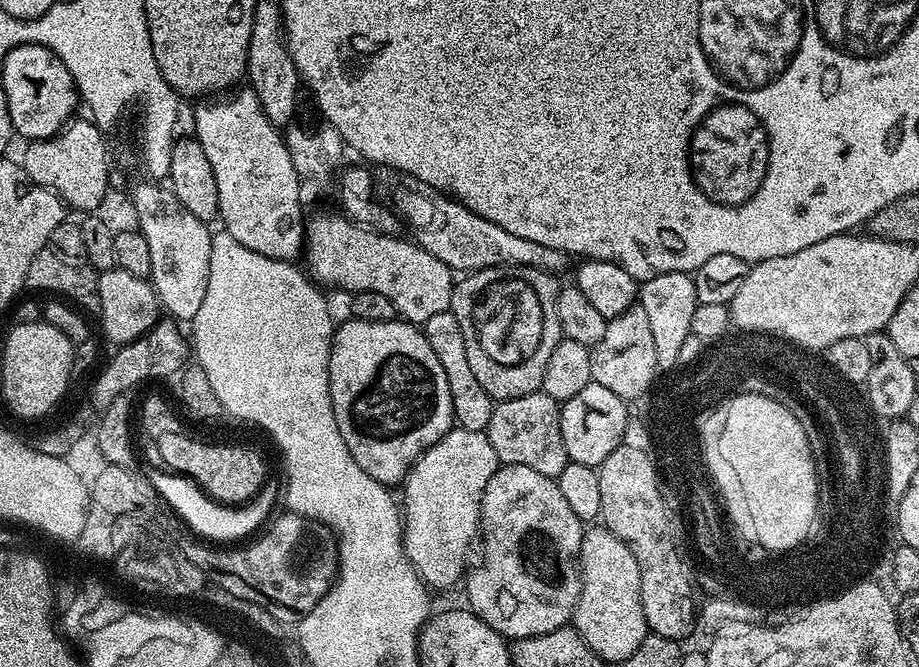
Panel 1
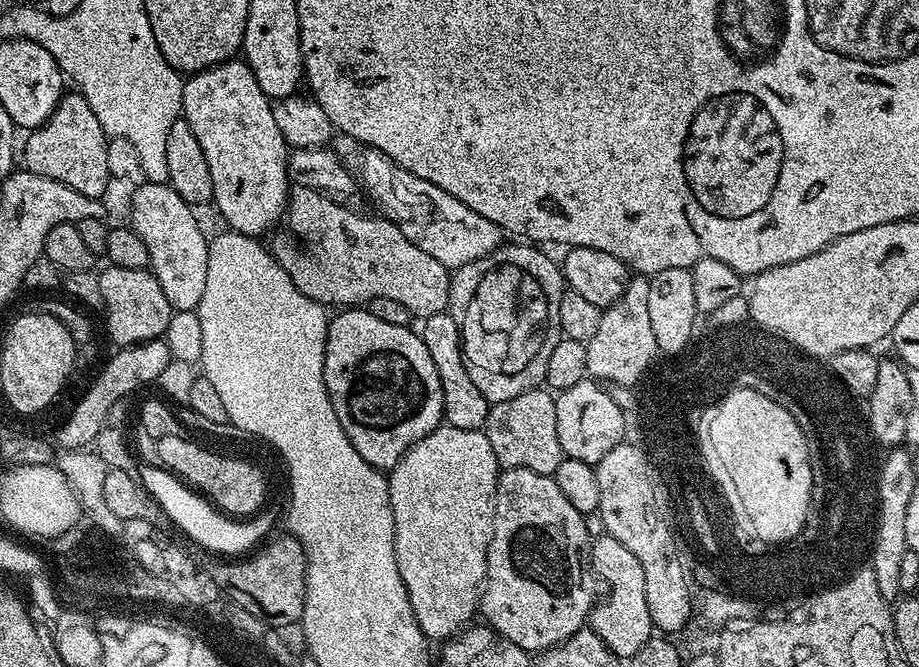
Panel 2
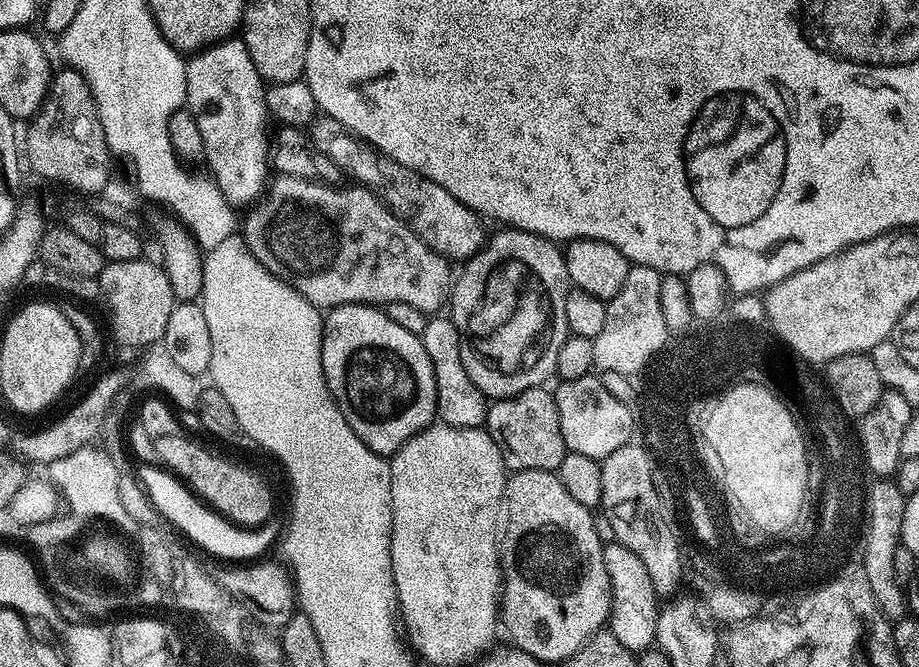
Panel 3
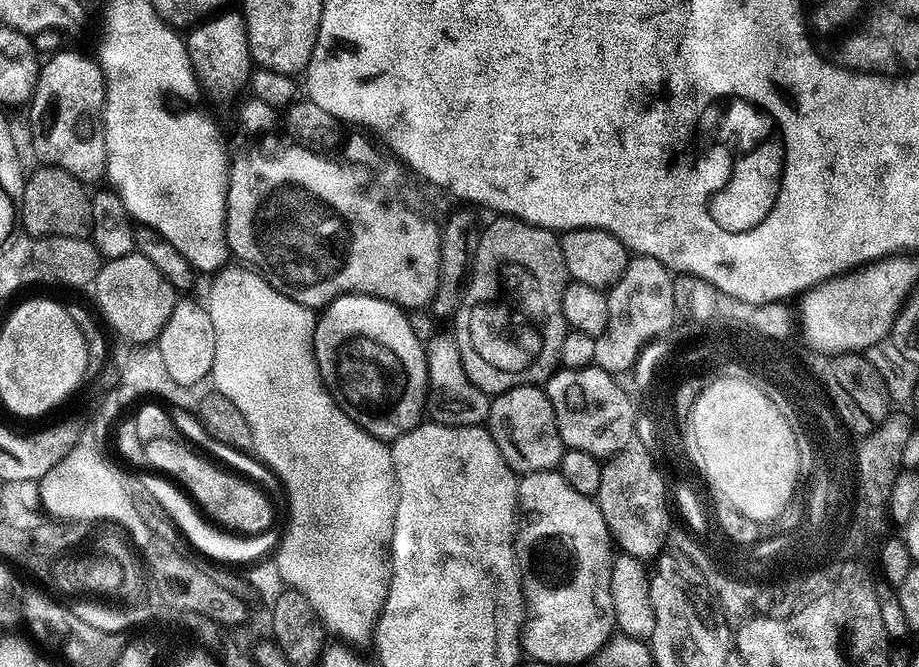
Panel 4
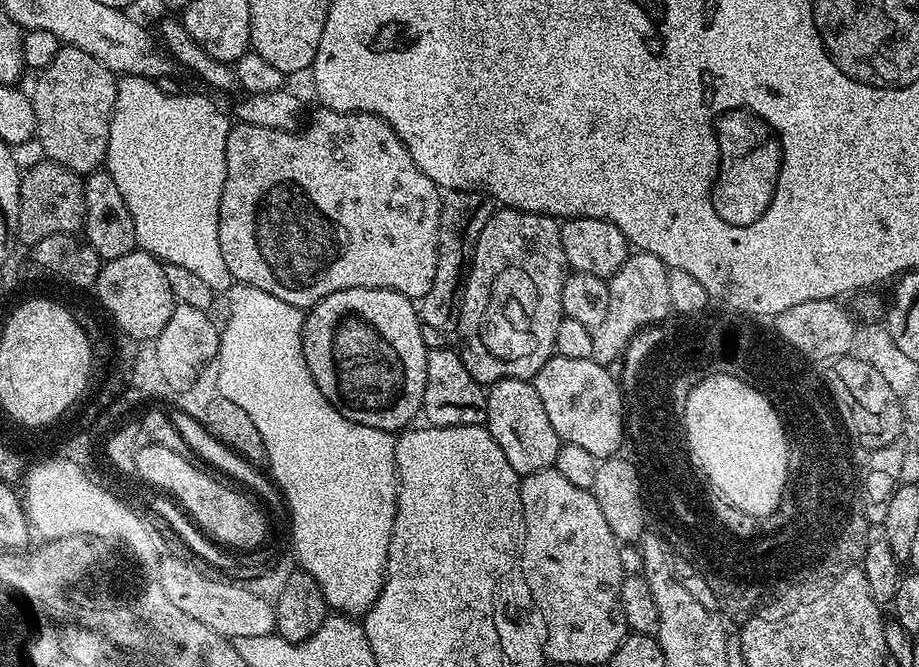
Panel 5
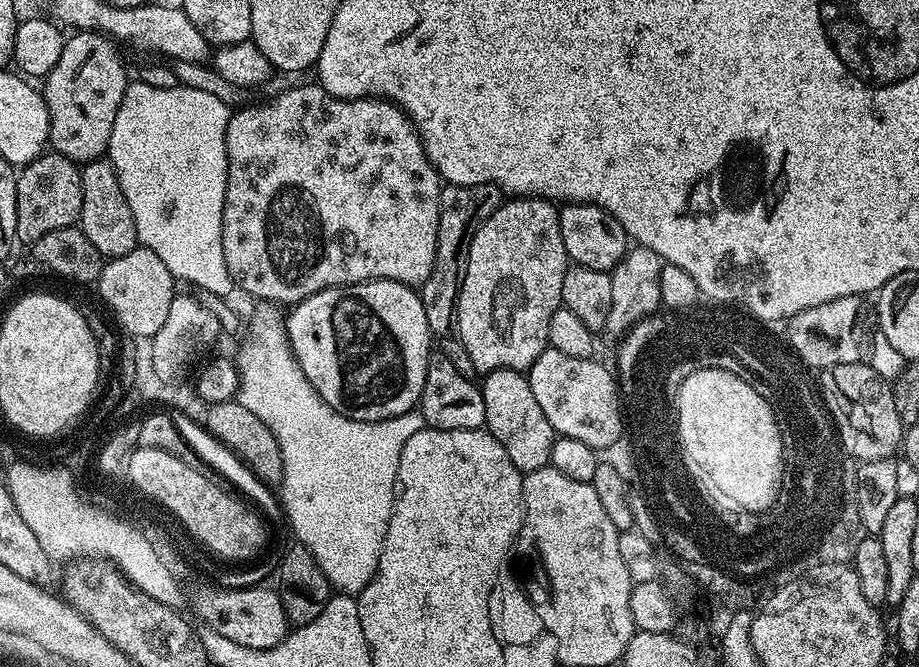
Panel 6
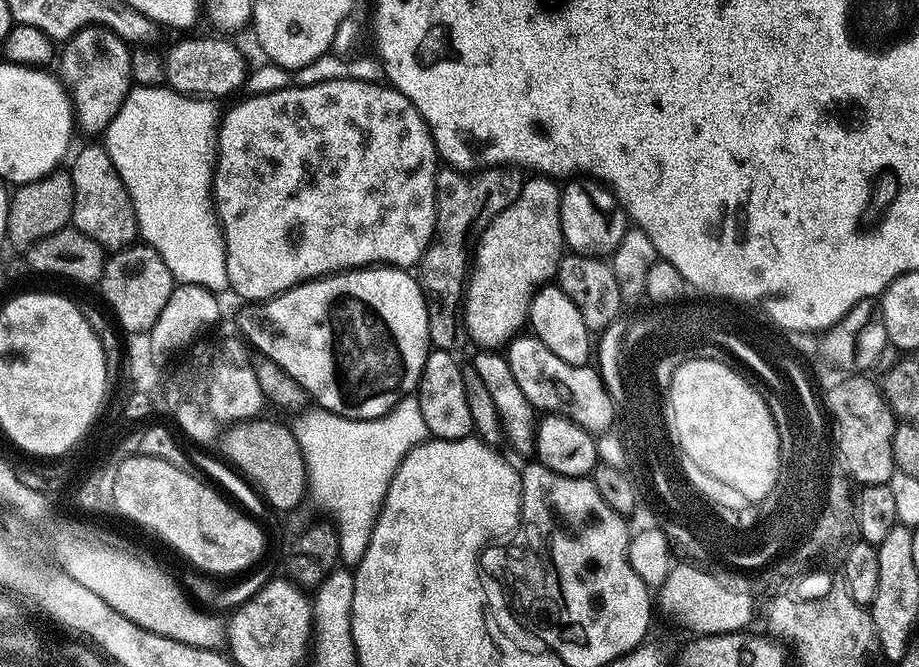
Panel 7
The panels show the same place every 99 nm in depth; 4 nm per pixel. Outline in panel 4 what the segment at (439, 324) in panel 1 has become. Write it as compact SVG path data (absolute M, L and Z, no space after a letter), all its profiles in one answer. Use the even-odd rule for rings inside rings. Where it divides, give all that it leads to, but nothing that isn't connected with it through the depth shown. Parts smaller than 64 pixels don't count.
M438 330L424 344L424 353L428 371L426 412L431 423L455 428L483 425L488 418L490 396L489 393L478 390L474 382L470 382L470 374L466 374L466 366L462 366L462 354L458 350L455 335L451 331Z

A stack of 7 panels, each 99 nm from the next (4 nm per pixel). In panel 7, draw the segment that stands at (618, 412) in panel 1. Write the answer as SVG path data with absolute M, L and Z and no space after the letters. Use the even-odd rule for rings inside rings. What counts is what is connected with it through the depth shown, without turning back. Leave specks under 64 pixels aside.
M522 334L513 339L507 345L506 355L518 387L526 398L530 398L533 408L544 414L564 416L593 434L604 434L600 432L606 431L611 424L613 426L617 419L615 404L595 367L562 362L558 354L550 354L538 337L531 334Z

